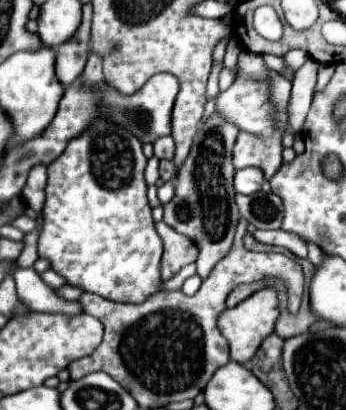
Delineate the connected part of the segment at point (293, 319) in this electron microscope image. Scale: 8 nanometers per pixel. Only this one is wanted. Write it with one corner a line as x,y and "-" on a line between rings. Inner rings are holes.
280,314
276,320
276,328
274,332
280,338
290,338
290,336
298,336
302,332
308,330
308,326
316,322
316,318
312,314

